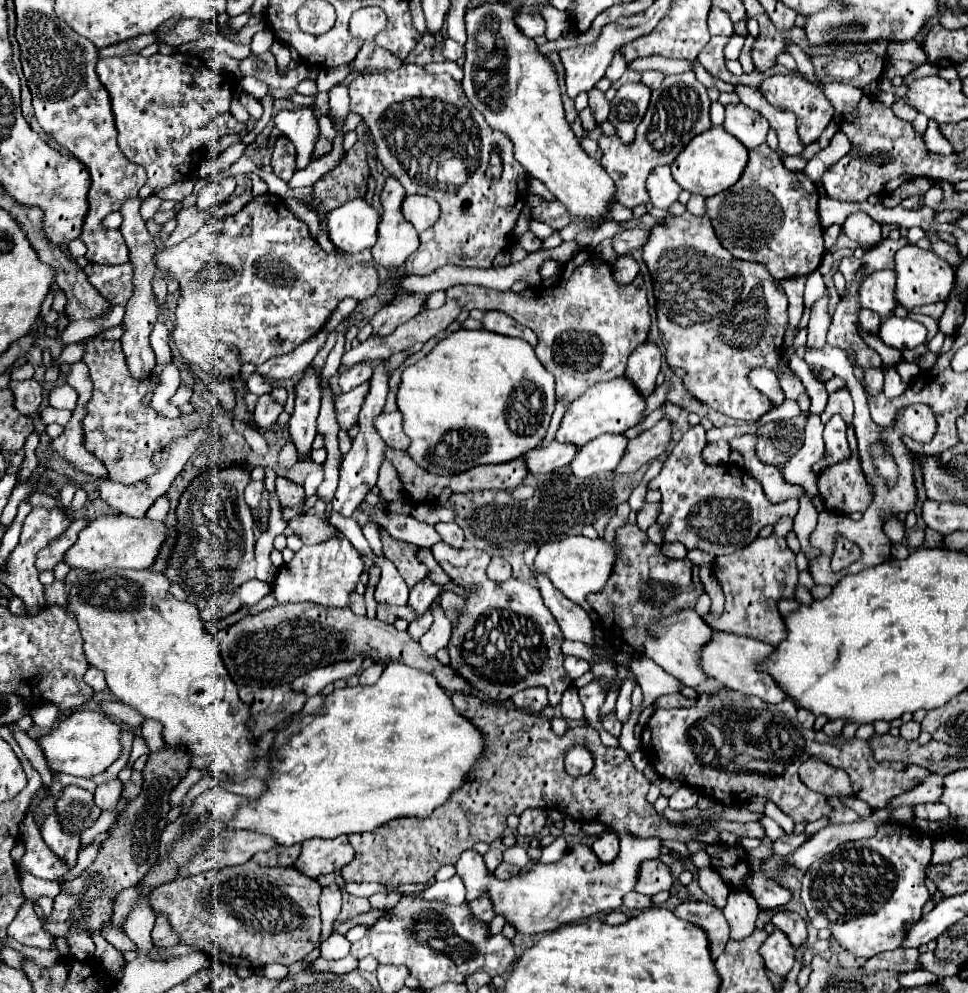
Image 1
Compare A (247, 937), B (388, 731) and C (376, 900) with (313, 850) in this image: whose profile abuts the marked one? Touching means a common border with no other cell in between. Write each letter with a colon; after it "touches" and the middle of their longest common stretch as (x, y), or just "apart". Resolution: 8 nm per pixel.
A: touches (303, 873)
B: touches (325, 837)
C: apart

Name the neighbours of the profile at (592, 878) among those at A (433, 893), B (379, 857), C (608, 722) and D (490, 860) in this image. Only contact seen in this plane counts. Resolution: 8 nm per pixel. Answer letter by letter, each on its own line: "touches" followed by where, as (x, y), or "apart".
A: touches (463, 884)
B: touches (642, 836)
C: apart
D: touches (486, 866)

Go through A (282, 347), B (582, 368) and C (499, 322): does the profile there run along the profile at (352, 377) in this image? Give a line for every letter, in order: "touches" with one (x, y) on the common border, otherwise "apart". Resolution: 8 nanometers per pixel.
A: apart
B: touches (359, 363)
C: apart

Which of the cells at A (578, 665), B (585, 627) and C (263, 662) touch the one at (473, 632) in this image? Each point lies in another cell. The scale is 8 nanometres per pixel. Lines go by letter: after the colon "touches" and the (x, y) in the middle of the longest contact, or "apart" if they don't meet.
A: touches (568, 676)
B: touches (550, 611)
C: touches (460, 676)

